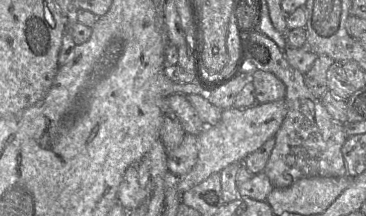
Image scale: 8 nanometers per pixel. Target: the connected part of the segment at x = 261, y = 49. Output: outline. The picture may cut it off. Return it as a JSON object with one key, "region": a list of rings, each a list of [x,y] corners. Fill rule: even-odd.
{"region":[[[254,29],[246,37],[246,57],[249,70],[270,72],[286,86],[287,114],[275,135],[275,146],[264,169],[274,188],[287,188],[302,178],[347,175],[342,155],[347,138],[343,124],[334,120],[321,100],[311,93],[304,74],[290,65],[284,50],[260,30]]]}

